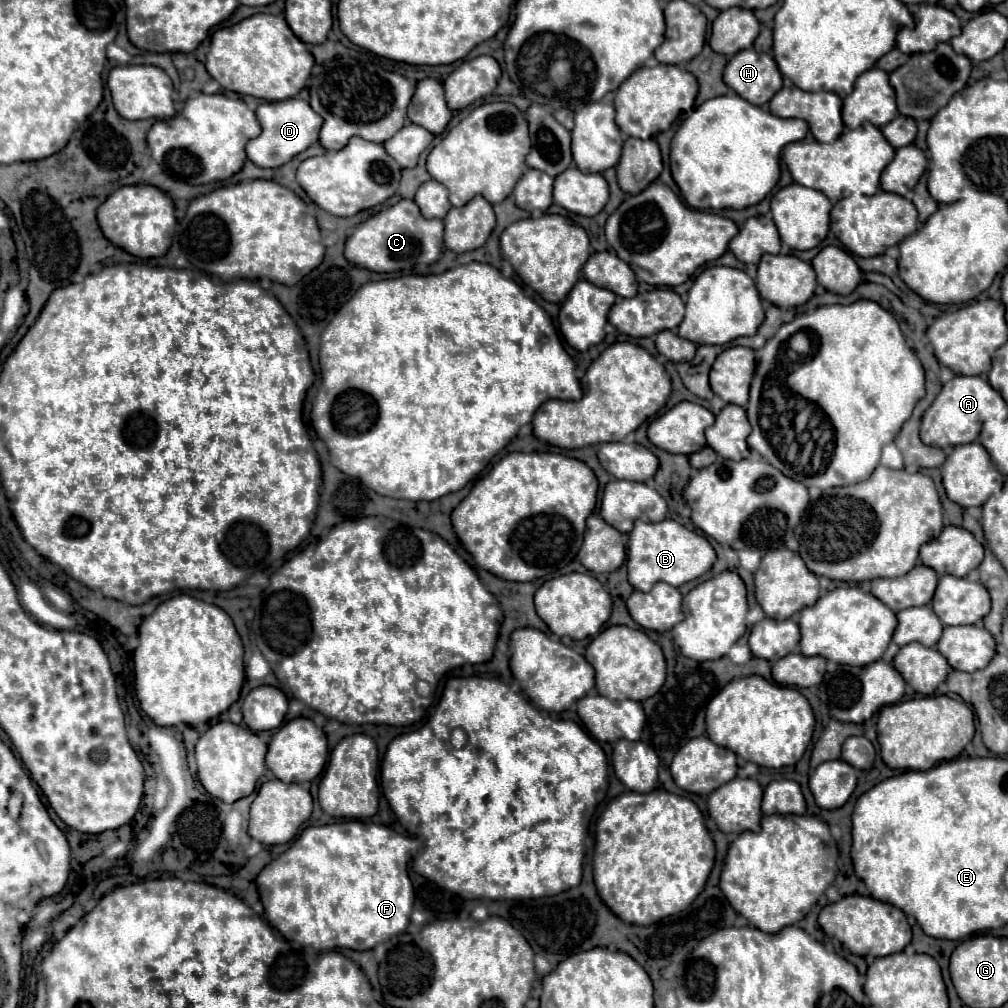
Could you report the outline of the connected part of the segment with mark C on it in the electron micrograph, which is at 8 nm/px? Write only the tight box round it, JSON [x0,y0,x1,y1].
[346,201,442,273]

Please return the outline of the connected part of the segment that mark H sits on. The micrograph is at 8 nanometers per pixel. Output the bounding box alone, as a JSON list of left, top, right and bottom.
[724,49,782,105]

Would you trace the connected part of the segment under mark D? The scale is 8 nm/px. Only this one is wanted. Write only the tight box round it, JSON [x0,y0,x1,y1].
[246,99,322,167]

